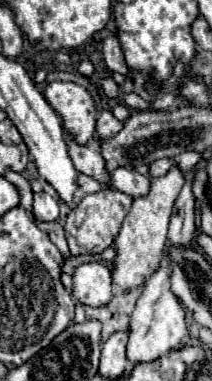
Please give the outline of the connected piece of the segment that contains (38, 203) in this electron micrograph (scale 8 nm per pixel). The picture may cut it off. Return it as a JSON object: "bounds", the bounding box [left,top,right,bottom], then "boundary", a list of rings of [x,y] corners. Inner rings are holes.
{"bounds":[32,191,60,221],"boundary":[[[42,191],[42,193],[34,193],[32,213],[34,213],[34,221],[56,221],[60,215],[60,207],[54,197]]]}

